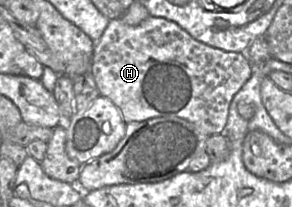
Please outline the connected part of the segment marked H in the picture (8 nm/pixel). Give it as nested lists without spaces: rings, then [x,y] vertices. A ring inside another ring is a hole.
[[[149,16],[136,26],[128,25],[120,18],[110,20],[94,45],[89,73],[94,78],[100,96],[117,106],[126,124],[173,115],[193,123],[201,133],[212,136],[223,132],[230,104],[251,77],[253,65],[245,53],[211,47],[194,39],[175,22]]]

